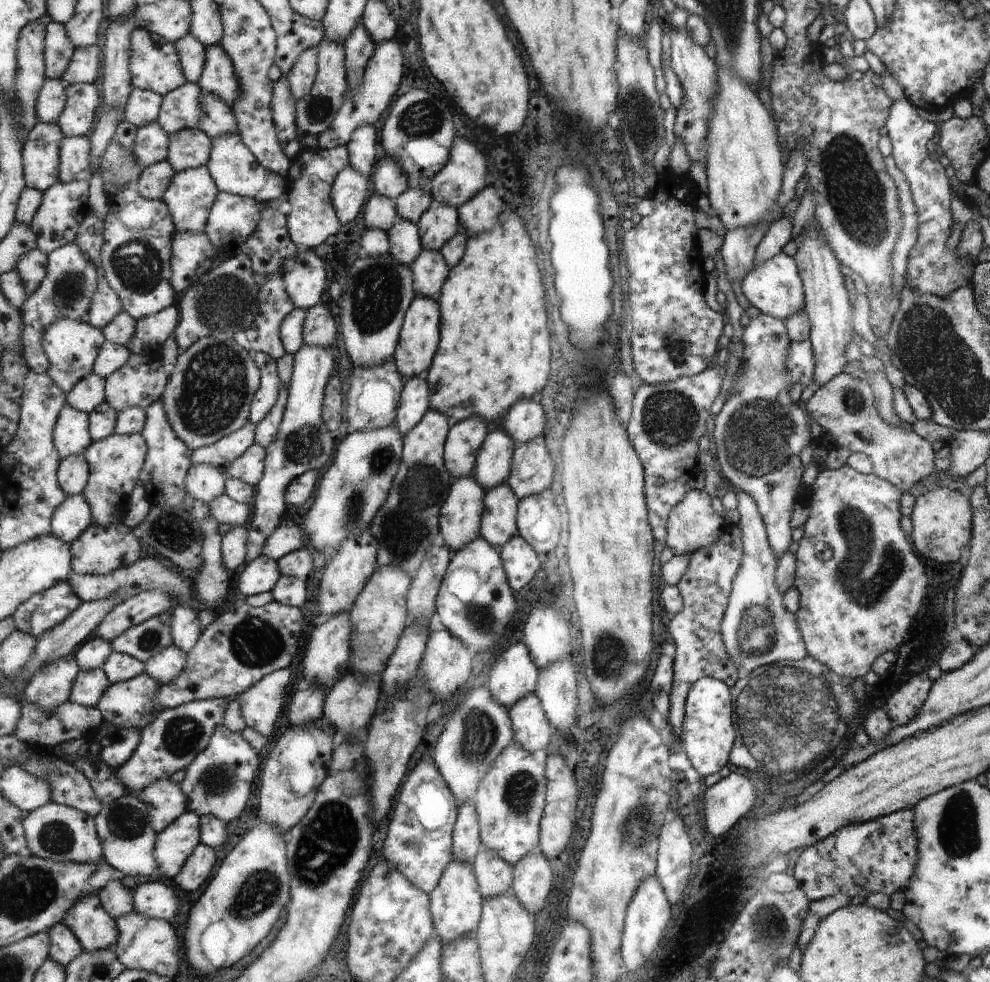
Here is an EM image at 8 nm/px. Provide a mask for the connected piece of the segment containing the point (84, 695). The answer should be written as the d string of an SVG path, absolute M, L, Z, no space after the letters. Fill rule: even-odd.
M104 668L96 670L82 670L76 680L71 700L84 704L84 706L98 707L106 690L110 689L113 682Z

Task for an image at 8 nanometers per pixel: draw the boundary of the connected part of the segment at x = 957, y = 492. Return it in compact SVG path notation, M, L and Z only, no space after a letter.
M958 486L938 487L916 499L910 518L914 525L912 539L915 541L916 551L920 552L925 560L934 559L944 564L958 564L962 548L970 542L972 528L972 512L966 491Z

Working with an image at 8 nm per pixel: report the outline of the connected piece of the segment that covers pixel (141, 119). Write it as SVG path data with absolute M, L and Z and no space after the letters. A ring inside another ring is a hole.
M135 89L129 99L125 119L132 122L138 129L160 121L165 98L155 91Z

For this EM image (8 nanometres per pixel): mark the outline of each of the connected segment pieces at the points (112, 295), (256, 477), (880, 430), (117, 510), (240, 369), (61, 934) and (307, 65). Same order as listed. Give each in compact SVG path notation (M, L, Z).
M100 270L99 291L95 295L95 304L91 311L90 324L95 328L109 328L116 318L120 317L125 307L119 293L110 285L108 276L104 270Z
M256 443L240 456L229 471L228 477L241 479L245 484L256 488L256 484L262 482L263 473L266 471L266 459L267 450Z
M850 373L838 375L826 388L815 389L807 401L807 412L825 433L834 436L837 446L846 446L852 453L867 454L876 476L891 481L900 492L907 492L934 472L934 450L930 442L913 432L910 426L896 426L884 421L882 414L874 408L872 390L864 379Z
M115 433L107 440L96 441L85 452L88 463L91 465L91 480L87 492L83 495L91 505L95 523L110 525L116 522L125 522L132 502L132 494L138 489L144 468L149 456L149 445L143 434L120 435Z
M205 337L196 342L188 351L181 352L177 365L171 370L167 392L163 402L167 416L178 437L196 453L202 448L217 444L225 437L240 431L248 421L250 402L260 385L260 374L251 356L236 340L221 341L216 337Z
M65 922L57 924L50 932L52 932L51 958L56 962L70 966L84 954L83 941Z
M308 48L299 57L294 70L286 77L295 102L305 98L312 91L318 76L318 65L318 48Z

